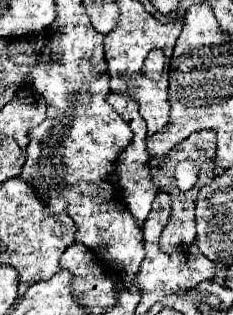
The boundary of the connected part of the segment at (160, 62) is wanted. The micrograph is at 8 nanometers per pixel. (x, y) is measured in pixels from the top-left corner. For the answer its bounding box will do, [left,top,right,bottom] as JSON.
[142,49,164,79]

